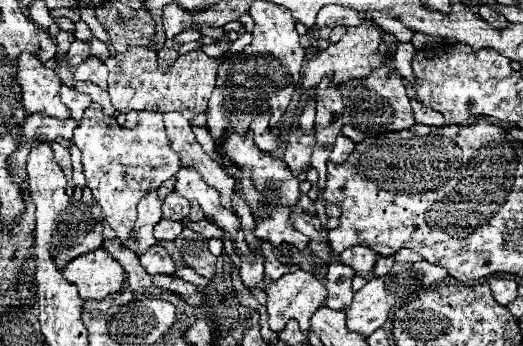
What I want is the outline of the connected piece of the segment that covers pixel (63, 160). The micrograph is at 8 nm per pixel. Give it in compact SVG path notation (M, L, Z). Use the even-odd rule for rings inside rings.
M50 143L50 147L52 147L52 151L54 151L56 163L58 163L58 165L62 167L63 172L66 173L68 181L66 193L71 197L74 193L75 183L72 178L73 168L72 163L70 163L70 151L68 151L66 147L58 145L58 143Z

